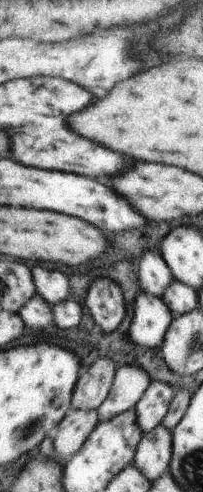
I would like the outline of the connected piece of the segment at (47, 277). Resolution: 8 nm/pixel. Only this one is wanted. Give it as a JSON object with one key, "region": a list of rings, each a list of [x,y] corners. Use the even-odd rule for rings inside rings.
{"region":[[[38,263],[34,265],[31,273],[35,291],[48,304],[54,305],[71,296],[69,277],[64,275],[62,271],[46,269],[46,267],[40,267],[40,263]]]}

